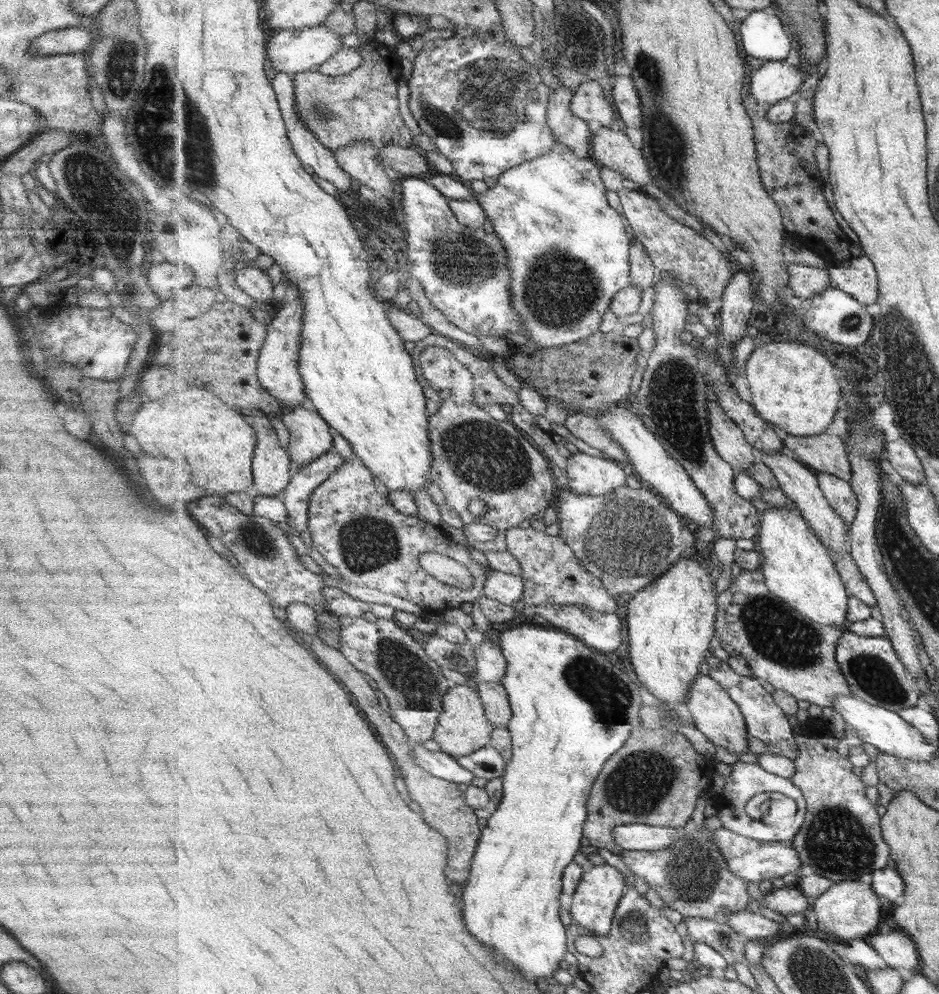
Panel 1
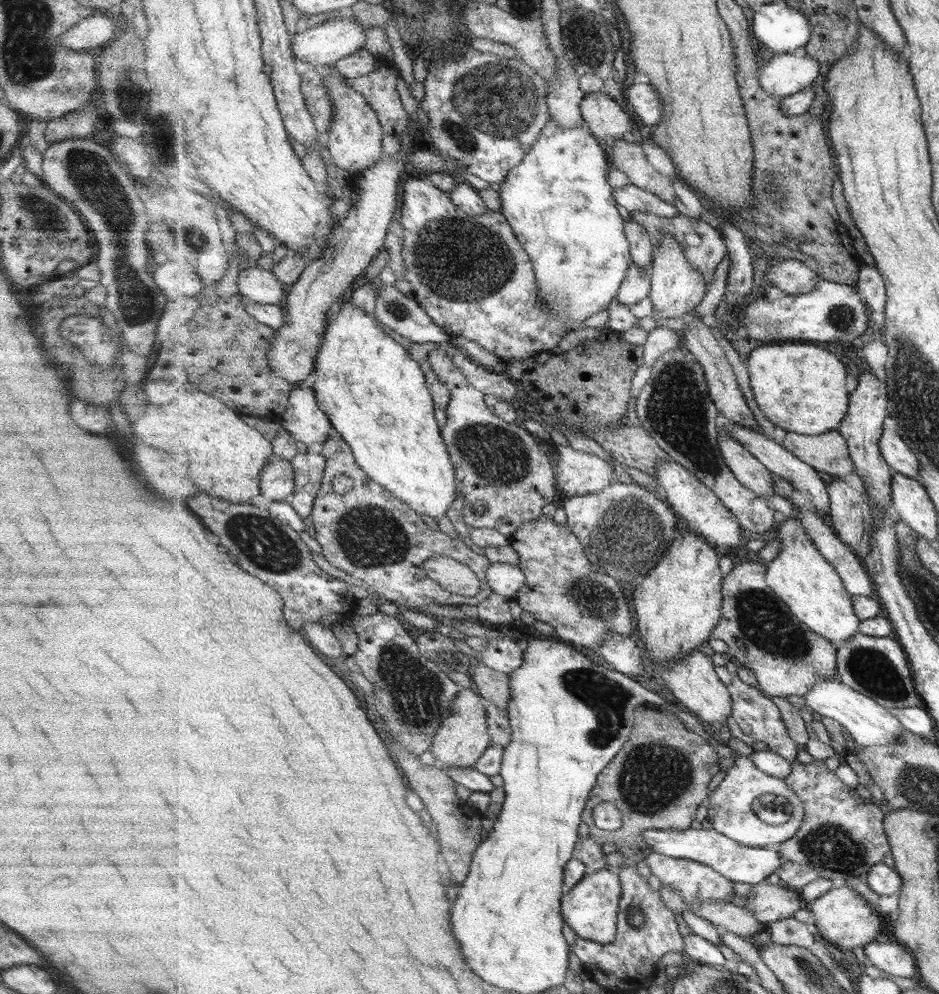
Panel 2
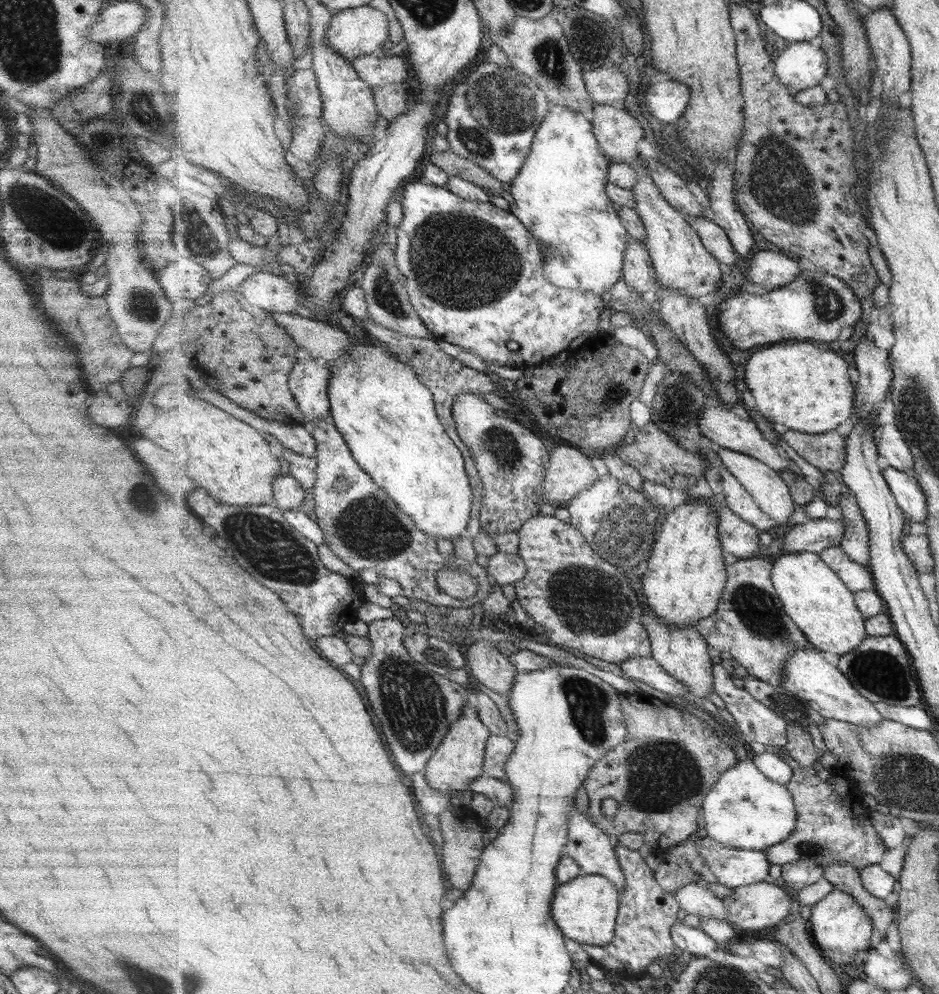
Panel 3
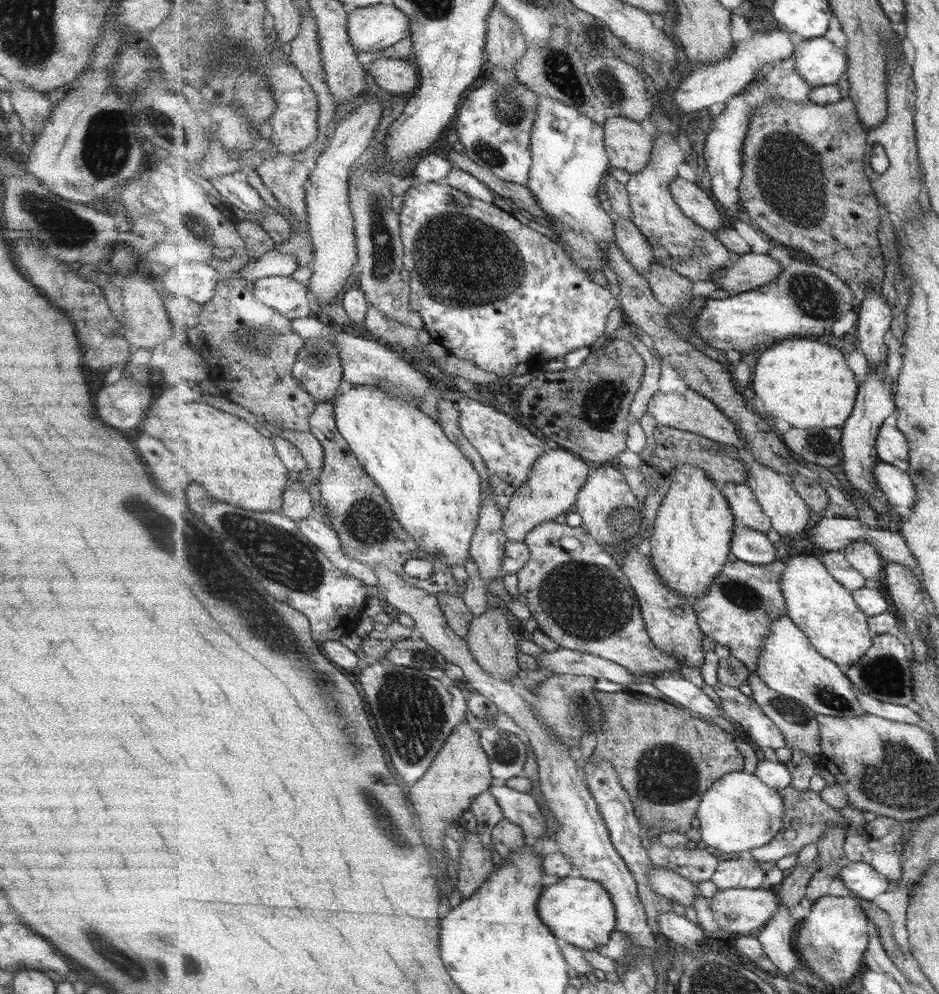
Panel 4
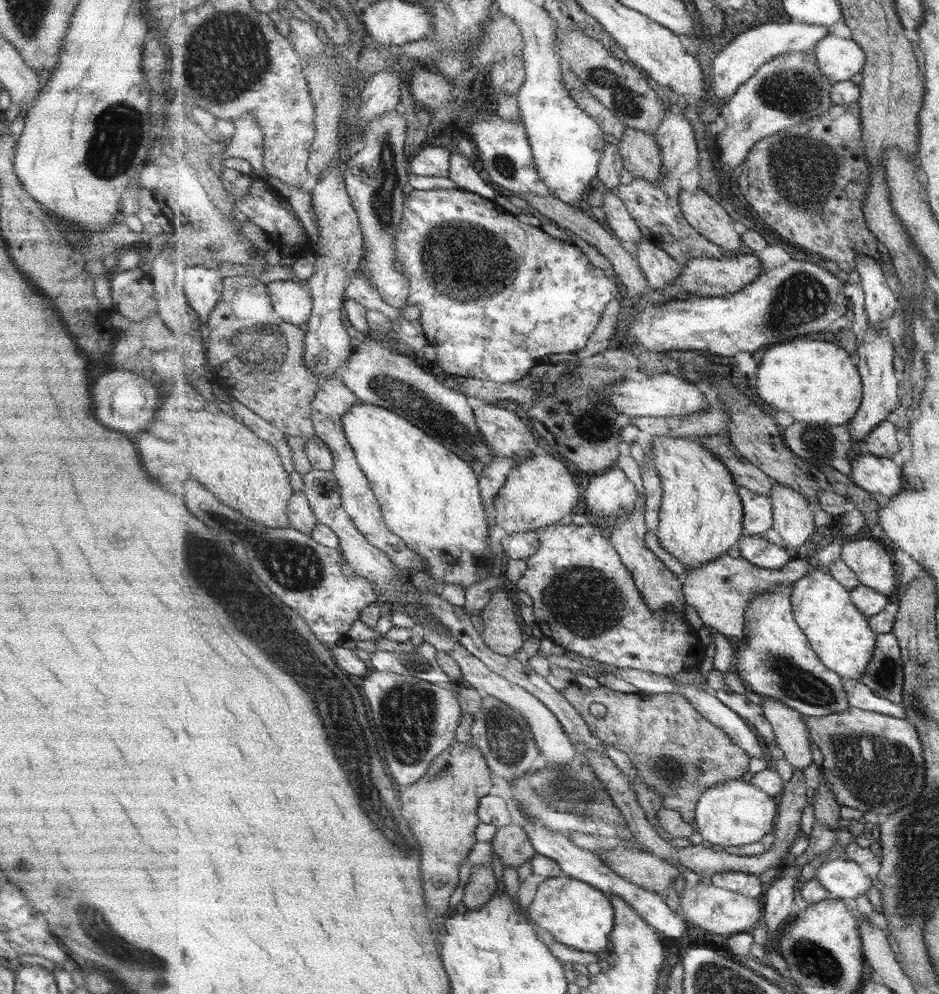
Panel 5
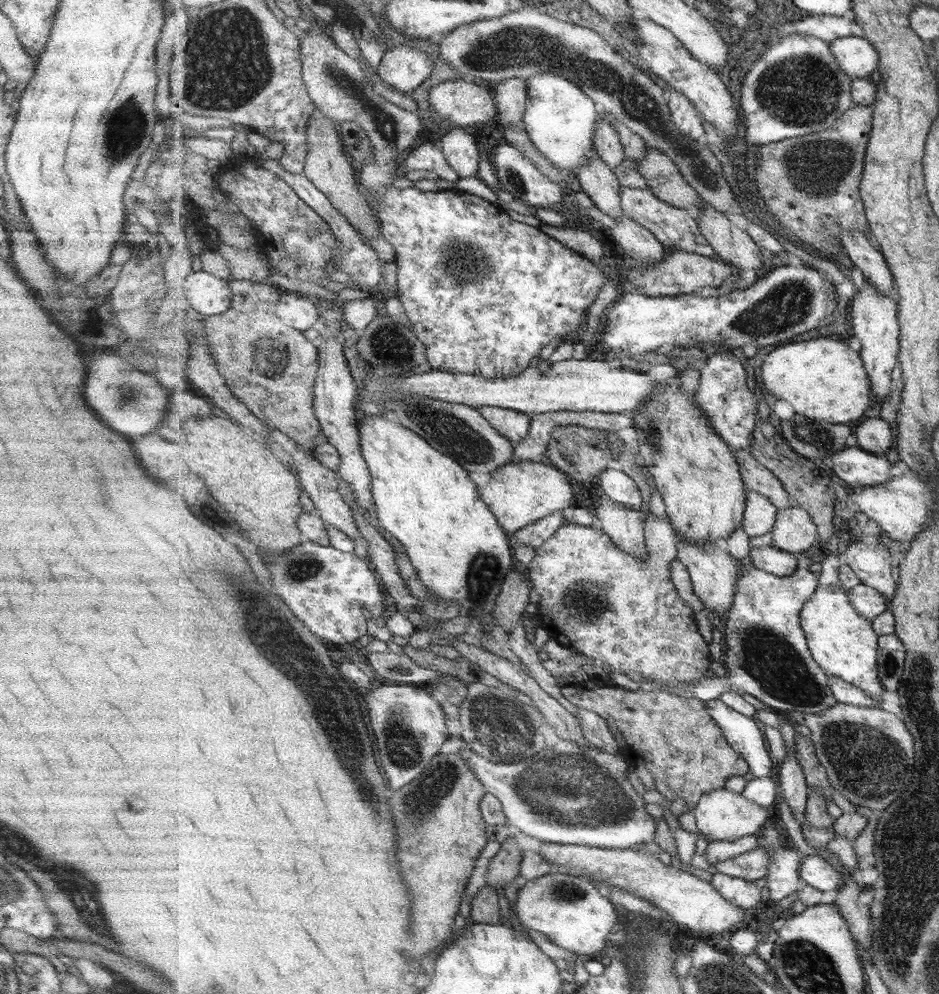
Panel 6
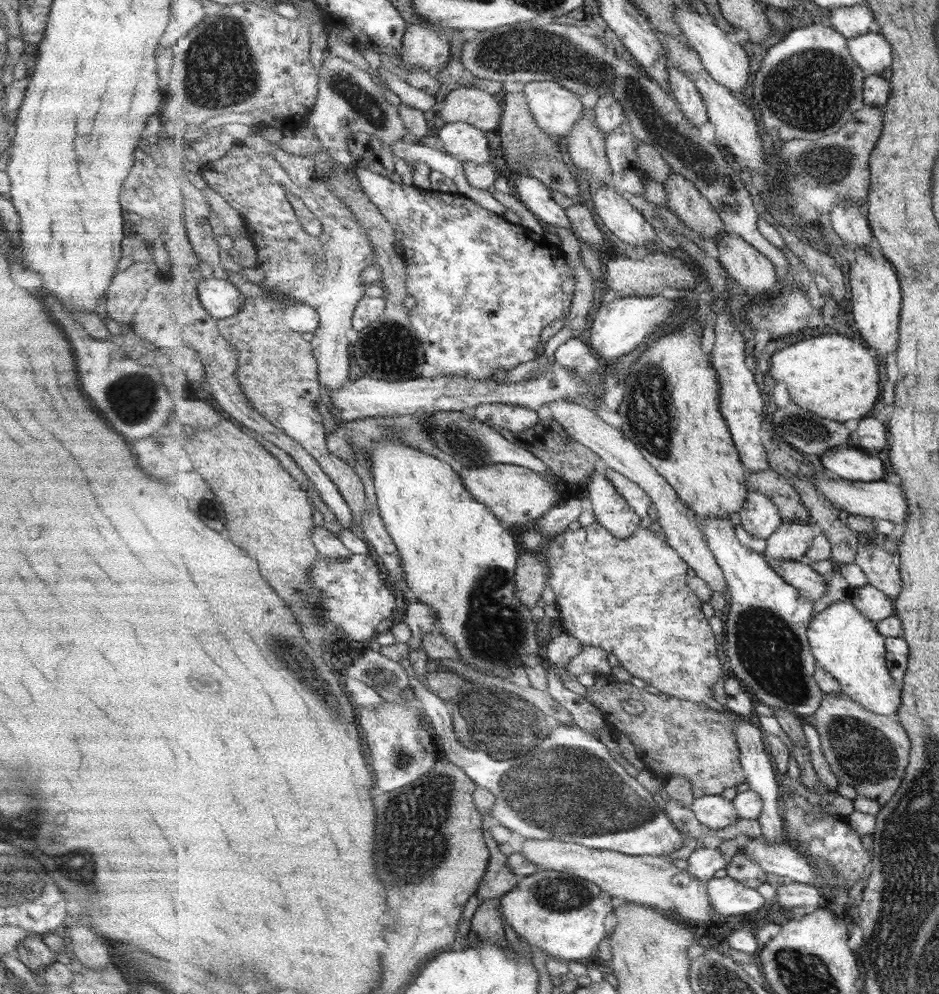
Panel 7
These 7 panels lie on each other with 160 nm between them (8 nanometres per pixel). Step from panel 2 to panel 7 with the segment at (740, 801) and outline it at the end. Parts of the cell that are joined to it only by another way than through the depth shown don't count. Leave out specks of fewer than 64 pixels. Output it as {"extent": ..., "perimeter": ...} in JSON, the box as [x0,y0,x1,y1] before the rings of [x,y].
{"extent":[691,795,740,830],"perimeter":[[[720,795],[694,798],[691,808],[695,811],[696,818],[704,826],[713,830],[727,828],[740,819],[733,800],[727,800]]]}

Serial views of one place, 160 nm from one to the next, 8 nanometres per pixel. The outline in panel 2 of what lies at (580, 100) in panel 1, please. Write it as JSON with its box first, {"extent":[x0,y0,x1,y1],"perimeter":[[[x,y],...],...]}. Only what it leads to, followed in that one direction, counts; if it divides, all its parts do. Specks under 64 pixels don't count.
{"extent":[581,92,633,146],"perimeter":[[[595,92],[587,94],[581,102],[581,112],[590,132],[605,146],[623,140],[625,132],[633,130],[633,118],[621,108],[612,94]]]}

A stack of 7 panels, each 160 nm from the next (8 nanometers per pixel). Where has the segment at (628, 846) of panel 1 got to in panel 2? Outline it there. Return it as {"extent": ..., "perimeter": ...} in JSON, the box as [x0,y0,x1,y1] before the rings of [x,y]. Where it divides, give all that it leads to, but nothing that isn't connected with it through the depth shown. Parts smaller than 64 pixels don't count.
{"extent":[643,829,784,885],"perimeter":[[[695,829],[687,830],[650,830],[645,831],[643,838],[648,844],[648,852],[658,852],[672,856],[673,859],[687,859],[702,862],[712,866],[723,876],[735,882],[745,882],[757,885],[767,880],[767,876],[775,874],[783,866],[784,858],[779,850],[768,848],[751,848],[742,845],[739,841],[725,836],[722,832],[715,829]]]}

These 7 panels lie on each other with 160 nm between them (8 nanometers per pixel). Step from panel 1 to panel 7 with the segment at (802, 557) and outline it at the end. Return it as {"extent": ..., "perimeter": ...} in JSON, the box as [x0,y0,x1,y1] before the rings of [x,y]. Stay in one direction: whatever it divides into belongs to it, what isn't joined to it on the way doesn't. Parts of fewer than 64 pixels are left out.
{"extent":[808,599,902,718],"perimeter":[[[851,599],[831,604],[811,619],[808,639],[818,666],[839,680],[843,693],[867,710],[897,718],[902,689],[896,684],[886,659],[886,636],[878,631],[874,621],[855,608]]]}

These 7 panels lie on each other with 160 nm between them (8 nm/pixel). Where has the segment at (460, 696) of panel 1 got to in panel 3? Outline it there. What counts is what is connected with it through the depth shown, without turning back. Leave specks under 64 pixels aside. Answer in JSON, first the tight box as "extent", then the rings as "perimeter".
{"extent":[424,703,492,796],"perimeter":[[[467,703],[462,708],[462,715],[456,720],[445,735],[435,754],[424,770],[429,786],[448,796],[459,790],[470,790],[470,784],[479,777],[486,776],[484,768],[486,746],[492,732],[482,721],[478,708],[474,703]]]}

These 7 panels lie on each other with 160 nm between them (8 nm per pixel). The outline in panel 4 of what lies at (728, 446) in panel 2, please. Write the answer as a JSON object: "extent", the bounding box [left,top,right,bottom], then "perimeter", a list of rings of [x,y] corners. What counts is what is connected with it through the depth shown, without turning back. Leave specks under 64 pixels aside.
{"extent":[743,452,813,536],"perimeter":[[[746,452],[743,457],[745,457],[747,468],[750,469],[750,476],[747,483],[754,489],[759,504],[762,504],[763,512],[771,517],[774,530],[783,536],[799,534],[799,532],[803,533],[805,528],[809,526],[809,514],[813,510],[798,493],[792,484],[791,477],[760,463],[751,452]]]}

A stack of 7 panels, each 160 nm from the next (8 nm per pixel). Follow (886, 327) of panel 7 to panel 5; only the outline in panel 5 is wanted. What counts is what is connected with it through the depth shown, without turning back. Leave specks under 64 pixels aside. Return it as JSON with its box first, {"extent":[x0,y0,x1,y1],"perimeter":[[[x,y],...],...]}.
{"extent":[848,327,899,441],"perimeter":[[[868,327],[865,331],[863,344],[859,345],[857,352],[861,356],[859,370],[863,372],[863,408],[859,407],[859,412],[855,420],[851,419],[848,426],[850,427],[851,436],[854,440],[864,441],[869,435],[882,423],[889,418],[889,414],[895,411],[899,404],[899,380],[895,376],[895,346],[893,340],[889,338],[885,328]]]}

